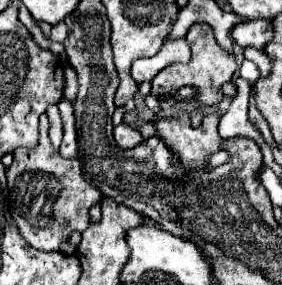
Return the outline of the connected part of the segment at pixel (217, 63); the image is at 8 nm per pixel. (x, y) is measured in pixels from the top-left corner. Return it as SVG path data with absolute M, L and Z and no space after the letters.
M196 23L190 27L188 35L186 35L186 41L188 45L192 47L192 59L190 63L186 65L170 65L166 69L162 69L154 79L152 79L152 89L150 89L150 95L154 97L164 97L170 93L170 87L172 89L180 89L180 87L194 87L196 89L196 103L200 105L206 105L206 107L212 107L212 105L218 105L224 95L220 91L220 87L224 83L228 83L232 79L232 75L236 73L236 59L234 55L228 55L224 53L224 49L220 49L220 45L216 43L214 39L213 30L210 29L210 25L204 25L204 23Z

